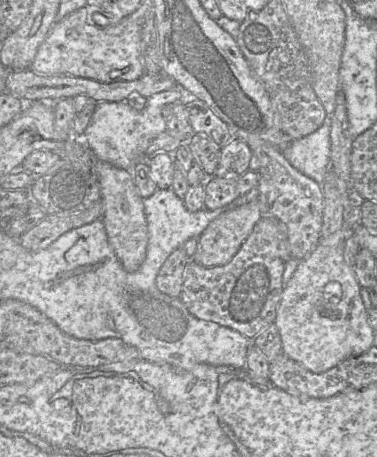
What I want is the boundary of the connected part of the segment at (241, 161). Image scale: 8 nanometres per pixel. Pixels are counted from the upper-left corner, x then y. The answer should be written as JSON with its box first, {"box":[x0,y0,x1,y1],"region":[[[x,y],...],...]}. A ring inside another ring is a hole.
{"box":[213,139,253,177],"region":[[[232,139],[221,149],[219,164],[213,177],[239,177],[249,170],[252,155],[253,152],[245,141]]]}

